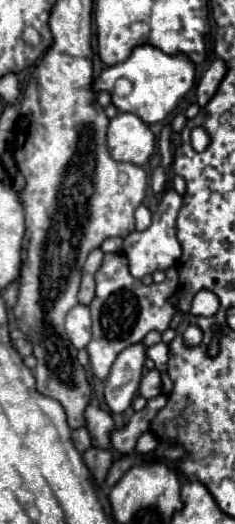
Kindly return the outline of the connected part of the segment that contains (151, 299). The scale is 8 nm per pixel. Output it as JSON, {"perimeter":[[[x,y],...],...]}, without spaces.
{"perimeter":[[[123,252],[105,254],[101,268],[95,274],[97,296],[89,306],[93,316],[93,338],[87,346],[87,352],[91,358],[91,370],[97,378],[105,380],[117,354],[131,344],[141,342],[151,330],[167,330],[171,318],[175,316],[175,308],[169,304],[169,298],[177,288],[177,270],[169,268],[165,270],[165,276],[167,278],[161,284],[145,286],[139,278],[131,276],[127,256]]]}

